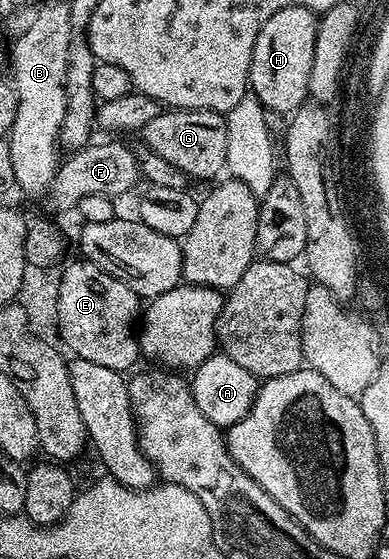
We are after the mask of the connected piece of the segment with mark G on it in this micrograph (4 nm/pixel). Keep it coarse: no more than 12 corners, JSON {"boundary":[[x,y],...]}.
{"boundary":[[160,111],[140,134],[187,178],[226,169],[226,118]]}

